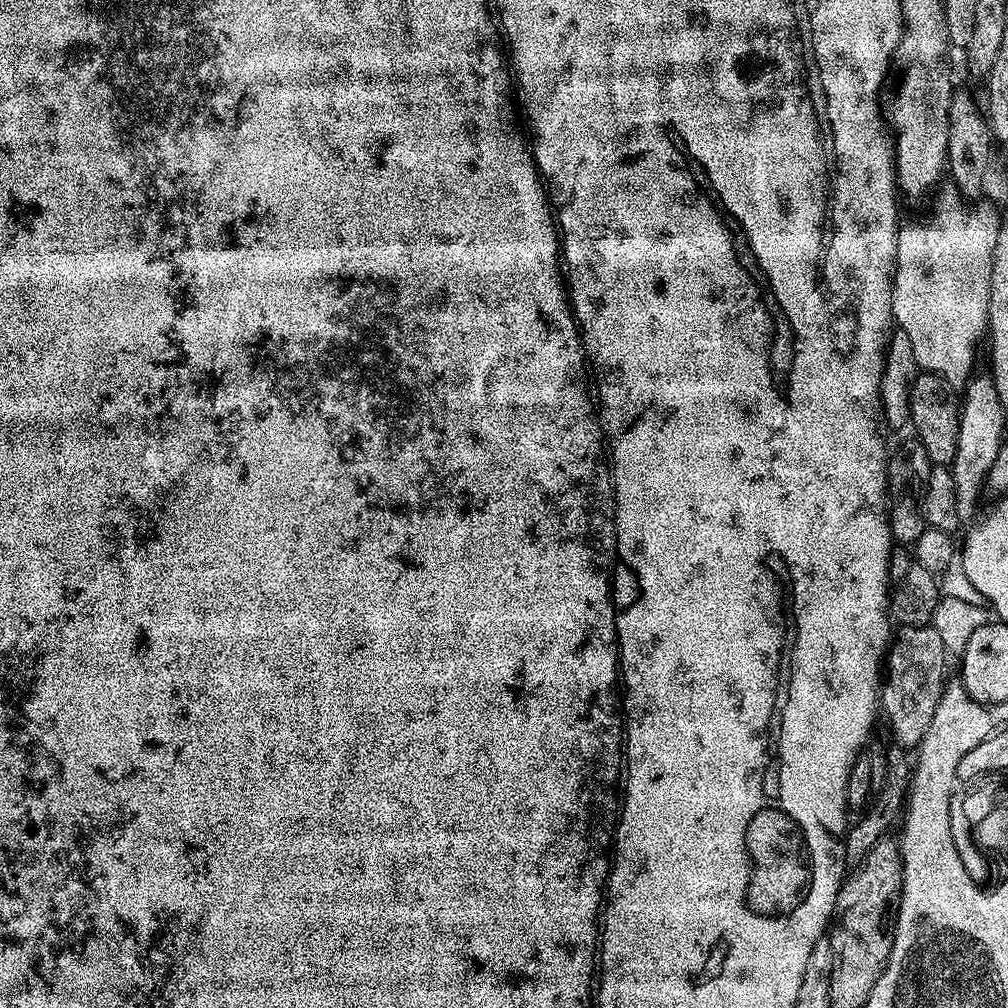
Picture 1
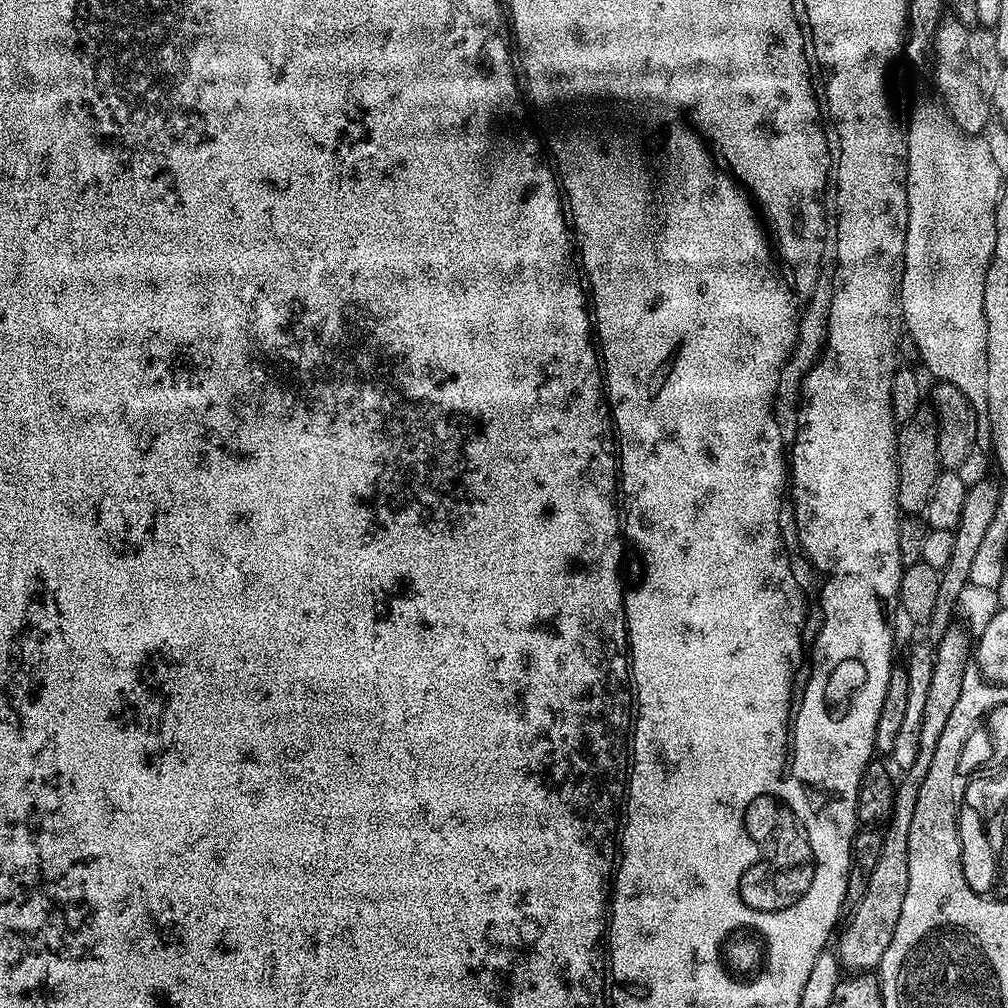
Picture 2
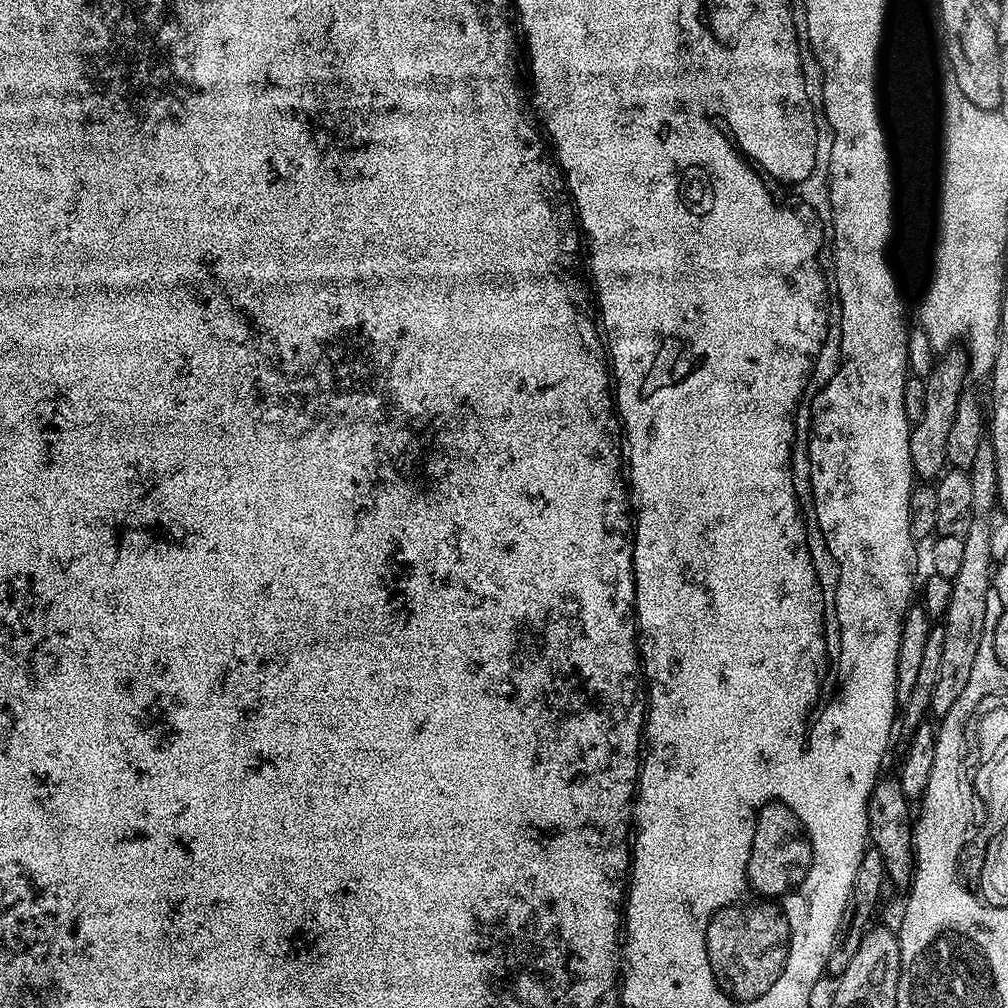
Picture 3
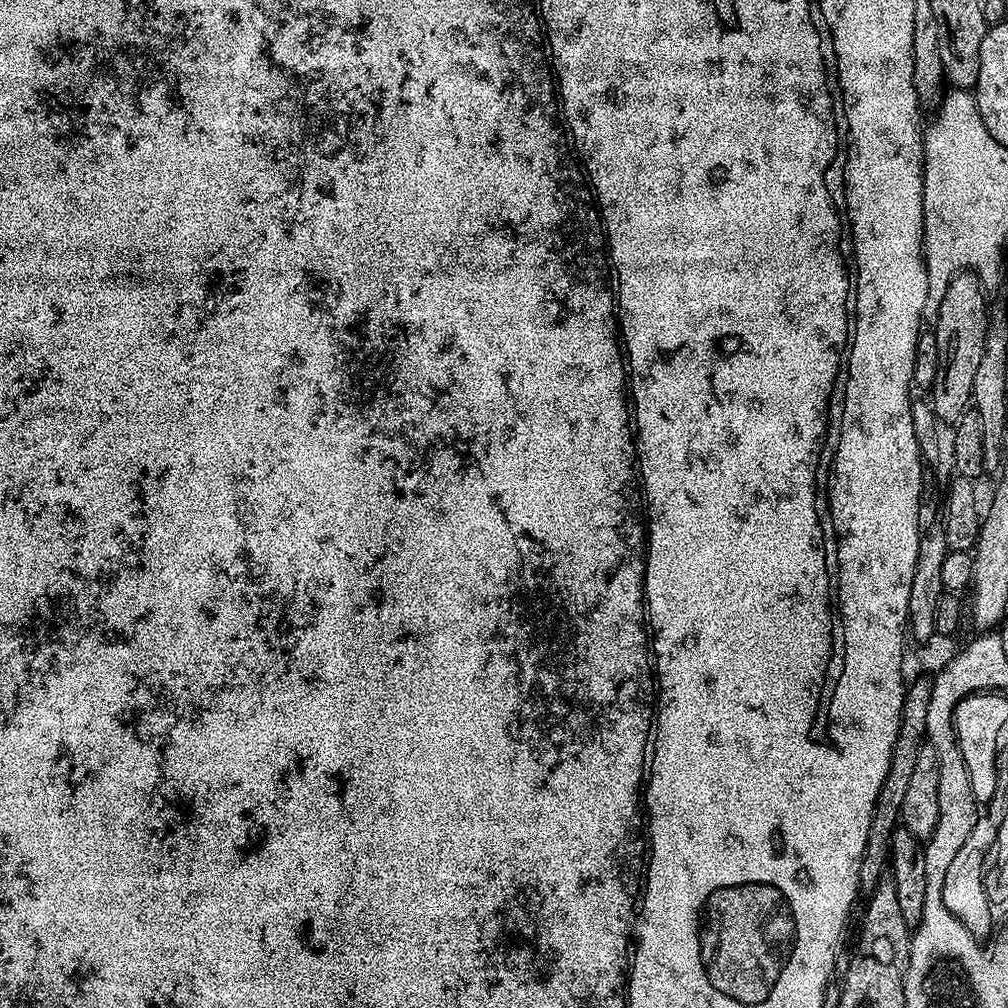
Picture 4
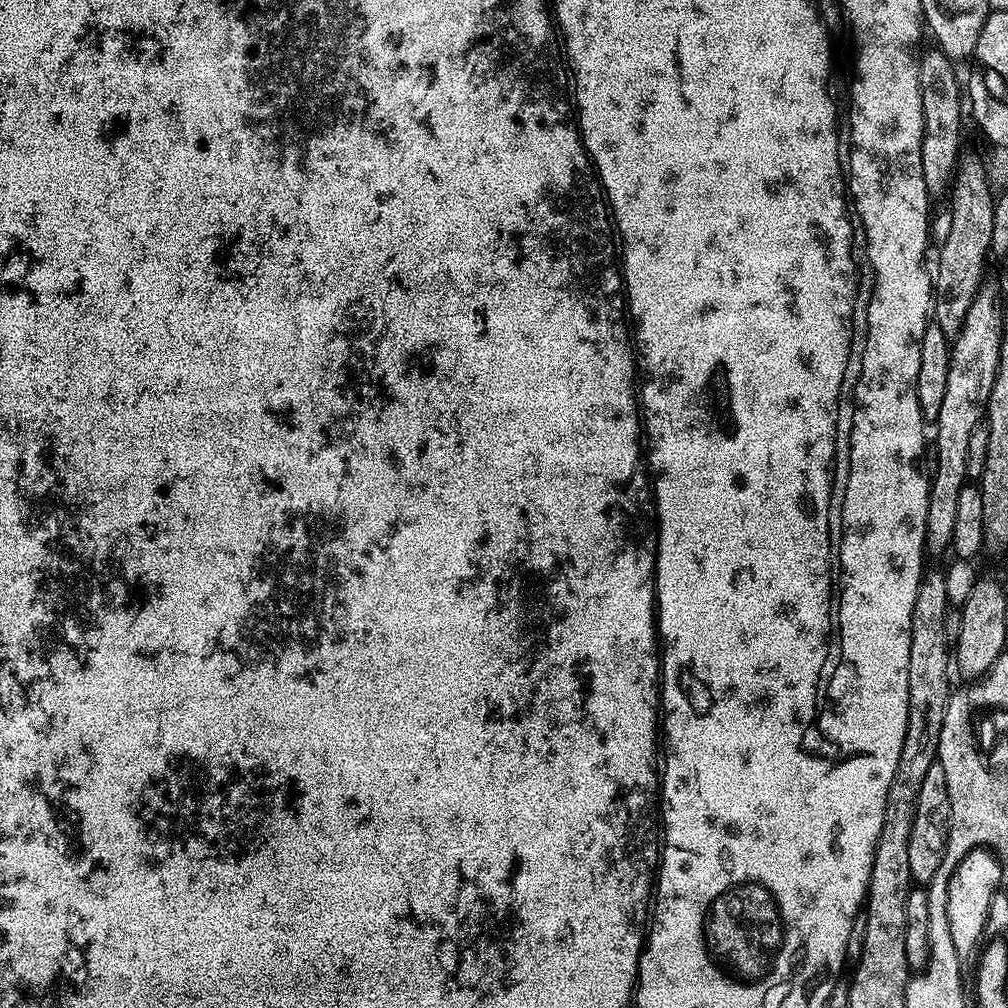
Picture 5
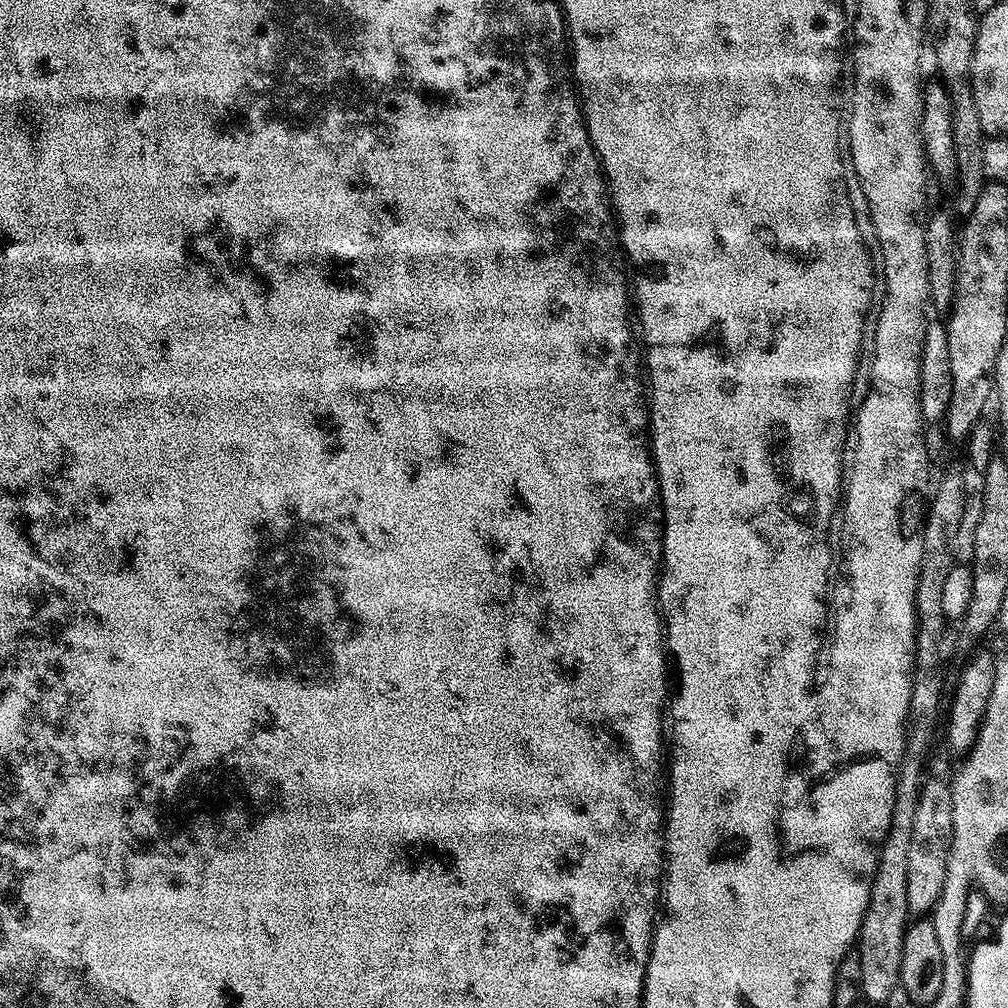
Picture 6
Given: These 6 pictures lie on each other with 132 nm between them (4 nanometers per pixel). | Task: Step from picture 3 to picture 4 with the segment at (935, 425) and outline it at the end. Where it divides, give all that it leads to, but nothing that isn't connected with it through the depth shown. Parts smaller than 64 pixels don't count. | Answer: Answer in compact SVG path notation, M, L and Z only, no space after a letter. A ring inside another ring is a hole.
M959 272L942 294L942 306L938 306L938 314L934 318L934 333L937 338L938 366L937 376L930 389L930 401L936 419L941 425L955 426L957 422L969 411L974 390L974 374L981 363L983 347L986 344L986 332L989 320L990 300L984 297L986 289L980 283L980 277L975 272Z

